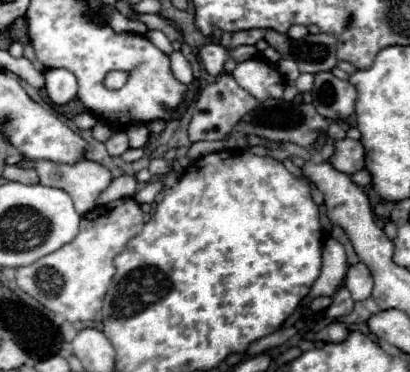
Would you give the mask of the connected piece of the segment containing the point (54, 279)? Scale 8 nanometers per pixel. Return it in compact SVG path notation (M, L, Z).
M134 198L116 200L104 208L104 214L84 216L78 236L60 250L36 260L30 266L16 268L16 284L20 290L36 298L40 304L56 314L62 314L68 322L88 322L102 318L102 298L114 276L112 260L130 238L140 234L144 226L144 214Z

